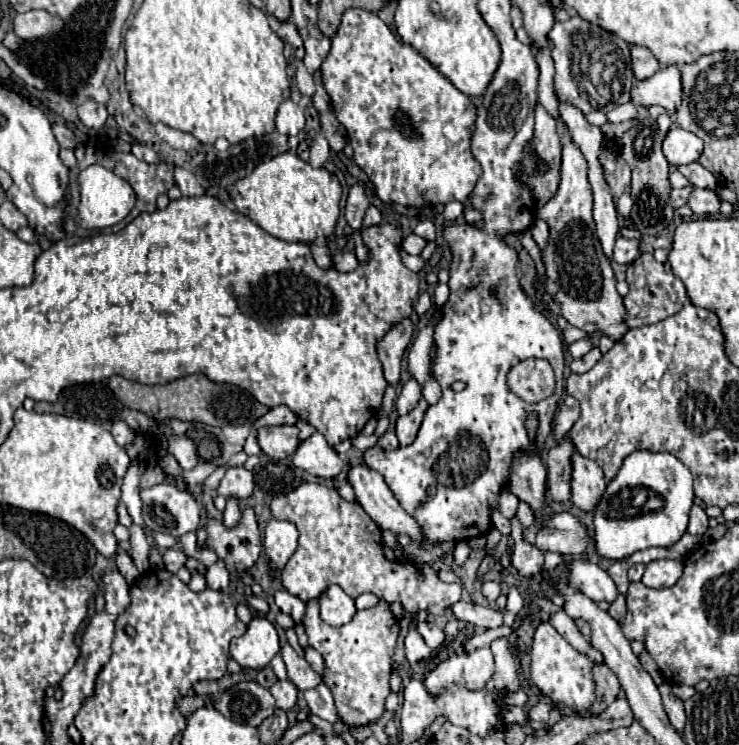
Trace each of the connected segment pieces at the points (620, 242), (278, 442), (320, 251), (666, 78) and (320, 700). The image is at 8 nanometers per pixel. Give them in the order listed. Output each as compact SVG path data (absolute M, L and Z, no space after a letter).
M618 236L616 244L614 244L614 252L612 252L612 260L618 264L630 264L638 258L640 248L638 248L638 240L626 240L622 236Z
M272 426L258 430L258 444L272 460L284 460L292 456L300 444L296 426Z
M312 246L312 254L314 254L314 260L316 260L316 264L320 266L320 268L324 268L324 270L328 270L330 266L332 266L332 256L330 256L330 252L328 252L328 248L326 246Z
M662 66L654 76L646 80L634 80L630 98L636 106L650 108L652 104L660 104L668 112L676 112L682 102L682 82L678 66Z
M320 682L316 688L310 688L304 692L304 698L308 702L308 708L328 720L328 722L336 722L338 720L338 714L336 714L336 708L334 708L334 698L332 698L332 692L328 690L328 686L324 682Z

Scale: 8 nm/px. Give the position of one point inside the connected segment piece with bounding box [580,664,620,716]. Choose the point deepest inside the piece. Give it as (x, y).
(607, 687)

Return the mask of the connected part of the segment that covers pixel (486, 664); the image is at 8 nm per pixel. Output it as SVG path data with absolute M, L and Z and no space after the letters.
M478 648L472 654L459 652L438 664L424 678L424 686L430 696L442 694L452 684L468 690L480 690L492 678L492 666L494 660L490 648Z

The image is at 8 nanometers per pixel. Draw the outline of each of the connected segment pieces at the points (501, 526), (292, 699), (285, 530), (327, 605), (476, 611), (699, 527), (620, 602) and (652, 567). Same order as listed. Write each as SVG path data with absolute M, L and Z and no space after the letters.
M492 508L492 524L494 524L502 534L510 534L510 522L498 512L498 508Z
M278 680L276 684L270 686L270 692L276 700L276 708L280 710L292 710L298 700L298 688L290 680Z
M270 520L264 530L264 548L274 570L282 570L288 558L294 554L298 542L296 524L288 520Z
M336 584L328 586L320 598L318 598L318 604L320 604L320 616L326 624L330 626L342 626L342 624L348 624L356 612L356 606L354 606L354 600Z
M460 600L450 610L452 610L456 620L464 620L464 622L470 622L470 624L476 624L482 628L502 626L502 612L494 610L494 608L482 608L482 606L476 606L472 602Z
M694 504L690 508L690 520L688 520L688 532L690 534L704 534L708 528L708 516L704 512L704 508L700 508L698 504Z
M619 594L618 598L610 604L609 614L620 624L625 618L627 612L625 595Z
M654 560L646 564L642 582L650 588L670 588L682 576L682 562L680 560Z

